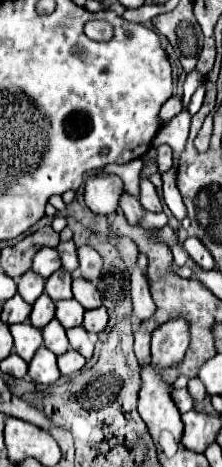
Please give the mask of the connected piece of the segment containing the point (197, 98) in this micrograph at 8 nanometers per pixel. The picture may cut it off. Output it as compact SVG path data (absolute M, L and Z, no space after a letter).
M204 81L197 88L197 90L194 92L194 94L191 97L190 103L188 105L188 111L190 112L191 115L196 114L203 104L204 96L206 93L205 82L206 81Z

